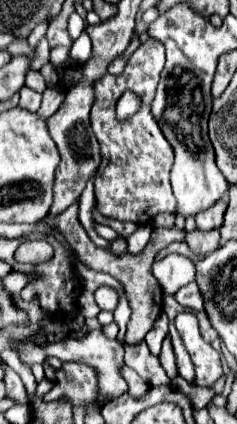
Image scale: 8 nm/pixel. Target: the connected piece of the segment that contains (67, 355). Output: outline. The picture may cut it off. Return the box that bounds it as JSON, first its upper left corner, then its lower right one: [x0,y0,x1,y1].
[20,328,128,396]

